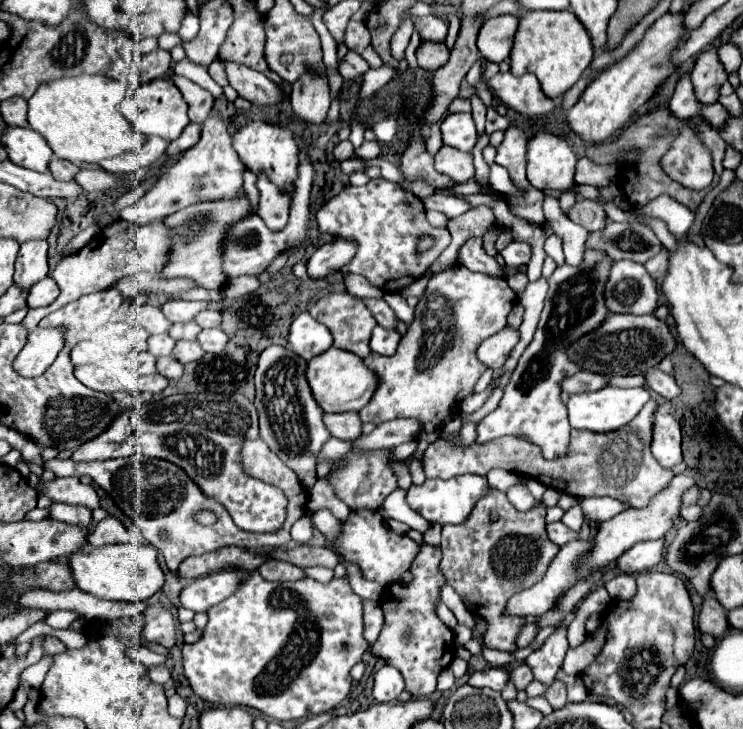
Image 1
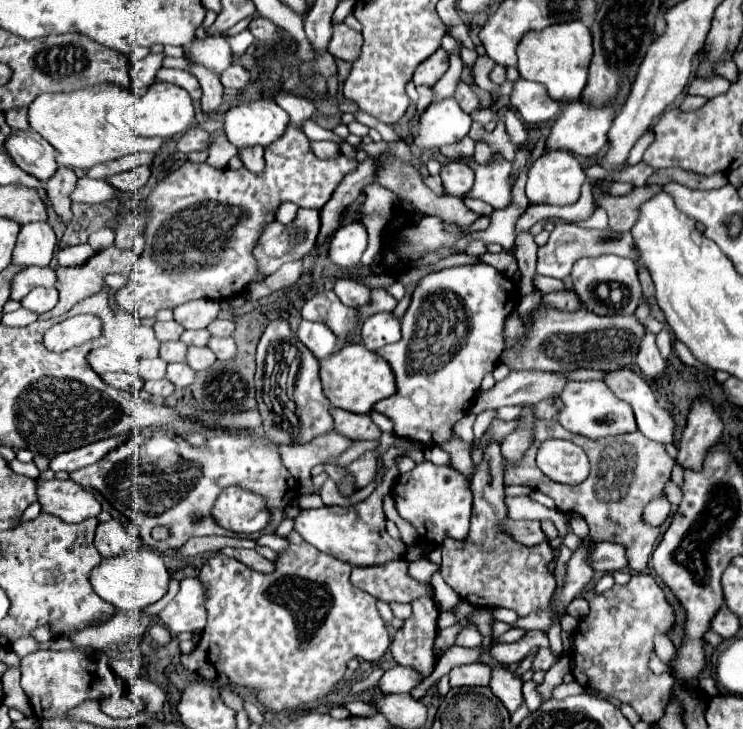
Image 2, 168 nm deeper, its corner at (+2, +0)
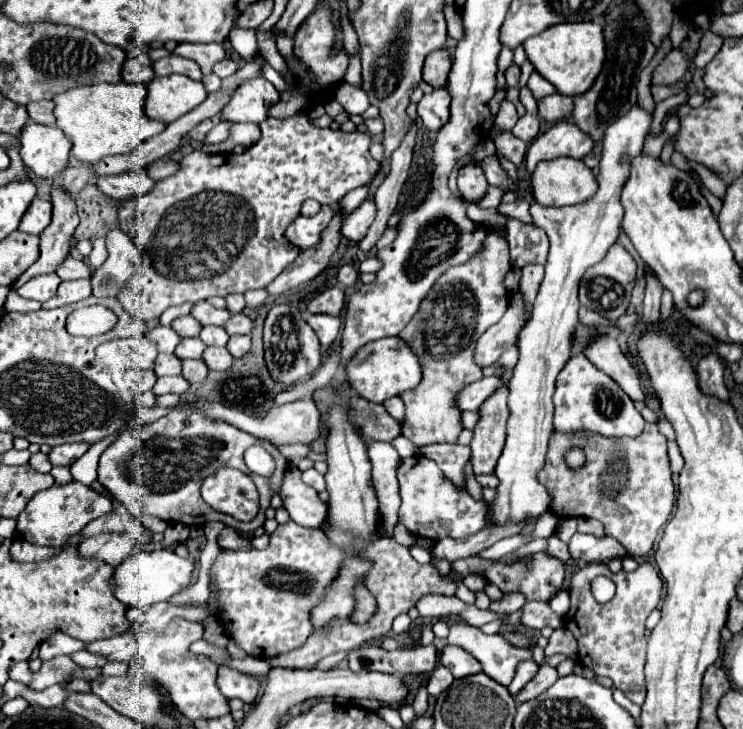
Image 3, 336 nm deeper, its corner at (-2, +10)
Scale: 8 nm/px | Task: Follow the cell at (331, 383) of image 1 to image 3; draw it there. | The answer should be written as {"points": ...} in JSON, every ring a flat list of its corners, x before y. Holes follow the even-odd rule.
{"points":[[396,336,368,342,360,350,356,350,356,354,350,358,350,362,344,368,346,368,350,388,358,396,362,396,370,402,378,402,378,404,382,404,384,400,388,400,392,396,400,396,402,392,418,386,418,382,422,378,416,354]]}

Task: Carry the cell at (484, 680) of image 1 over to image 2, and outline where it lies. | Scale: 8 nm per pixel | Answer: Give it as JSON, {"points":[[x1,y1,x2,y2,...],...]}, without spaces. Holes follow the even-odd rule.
{"points":[[482,662,454,666,450,670,450,686,488,686,490,682,490,668]]}

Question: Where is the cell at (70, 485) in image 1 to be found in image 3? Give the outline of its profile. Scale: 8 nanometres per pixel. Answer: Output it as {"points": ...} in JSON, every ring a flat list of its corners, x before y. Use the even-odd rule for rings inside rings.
{"points":[[76,480,68,484,54,484,48,490,40,490,32,502,28,502,26,510,18,516,18,534,36,546,64,546,74,534,78,534,90,520,112,512,112,502,92,490,90,486,84,486]]}

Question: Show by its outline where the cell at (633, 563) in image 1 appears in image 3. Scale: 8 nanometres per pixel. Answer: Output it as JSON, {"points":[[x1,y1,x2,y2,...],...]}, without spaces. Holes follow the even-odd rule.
{"points":[[574,534,570,540,570,554,576,560,584,562,608,562,612,558,624,558,624,546,612,536,592,536,592,534]]}

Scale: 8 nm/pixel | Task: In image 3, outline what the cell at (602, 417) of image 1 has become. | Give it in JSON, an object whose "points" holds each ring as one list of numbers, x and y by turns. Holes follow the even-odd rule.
{"points":[[576,352,556,380,554,392,554,430,578,432,588,430,604,436,632,436,636,438,644,430,644,418,634,408,634,402,618,390,612,378,606,378,582,352]]}

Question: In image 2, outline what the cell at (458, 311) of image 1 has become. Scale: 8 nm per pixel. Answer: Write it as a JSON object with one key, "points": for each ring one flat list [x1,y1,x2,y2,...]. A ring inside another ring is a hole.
{"points":[[484,262,444,268,444,270,440,270,440,272,426,274,426,276,420,280,420,284,416,286,416,290,414,290,414,294,412,294,412,302,410,302,406,314,402,316,402,338,400,338,396,344,386,344,386,346,382,346,382,348,378,350,378,354,388,360,388,364,390,364,394,376,396,376,398,392,396,392,394,396,378,402,378,404,374,406,374,410,378,410,378,412,386,414,388,418,392,418,392,422,394,422,394,432,396,432,398,436,408,438,408,440,412,440,412,442,420,442,420,444,430,444,430,446,432,446,432,444,438,444,438,446,440,446,440,444,446,444,448,440,452,440,452,436,454,436,454,432,452,432,454,424,456,424,460,418,466,416,466,412,470,410,470,404,472,404,474,396,480,392,480,382,482,382,484,374,492,372,494,366,496,366,498,360,500,360,500,354,502,354,502,348,504,348,504,322,506,322,508,314,516,308,516,298,518,298,516,294,520,294,520,292,518,292,518,286,514,284,514,280,512,280,512,278,506,278,506,276,500,274,494,266,484,264]]}

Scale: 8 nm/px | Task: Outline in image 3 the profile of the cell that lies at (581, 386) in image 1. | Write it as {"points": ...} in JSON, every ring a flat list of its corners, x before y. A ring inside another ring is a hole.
{"points":[[494,374,490,378,482,378,470,386,466,386,466,390,462,390,462,394,458,394,456,402,460,410,478,410,496,390,504,388,506,382]]}

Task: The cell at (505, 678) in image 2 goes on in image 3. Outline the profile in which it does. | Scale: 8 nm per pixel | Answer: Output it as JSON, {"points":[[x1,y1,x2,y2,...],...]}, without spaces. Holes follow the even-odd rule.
{"points":[[452,622,448,644,460,646,470,652,480,664,484,674,494,678,498,684,508,686,516,676,520,662,532,658,530,648,518,648,506,642,502,636,488,636,466,622]]}

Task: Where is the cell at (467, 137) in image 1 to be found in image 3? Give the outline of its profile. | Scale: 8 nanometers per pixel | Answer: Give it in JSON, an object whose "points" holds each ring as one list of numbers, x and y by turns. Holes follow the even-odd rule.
{"points":[[446,88,424,94,424,98,418,102,418,116,422,118,426,130,438,132,446,124,446,120,450,120,450,102,452,96]]}

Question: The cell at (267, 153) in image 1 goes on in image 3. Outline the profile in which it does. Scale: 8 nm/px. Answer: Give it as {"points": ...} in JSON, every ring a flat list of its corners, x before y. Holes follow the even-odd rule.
{"points":[[252,78,244,82,222,110,222,118,240,124,254,122,262,124,268,118,268,110,278,104,280,92,266,78]]}

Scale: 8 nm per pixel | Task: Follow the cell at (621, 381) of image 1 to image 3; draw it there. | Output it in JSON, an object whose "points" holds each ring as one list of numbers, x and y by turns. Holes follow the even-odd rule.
{"points":[[471,462,465,464,466,490,477,501,483,501,482,486,476,481]]}

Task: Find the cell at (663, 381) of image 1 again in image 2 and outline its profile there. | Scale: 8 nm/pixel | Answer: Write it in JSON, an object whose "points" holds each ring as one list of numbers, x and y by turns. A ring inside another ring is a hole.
{"points":[[646,332,644,340,640,344,640,352,636,356,636,364,640,366,640,370,648,378,654,378,664,370,666,362,664,362,664,358,660,356,660,352,656,348,656,336,652,332]]}

